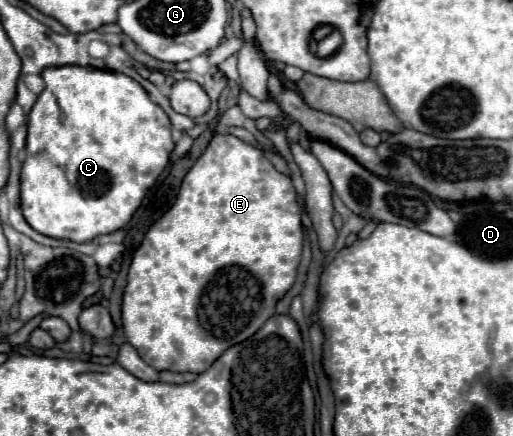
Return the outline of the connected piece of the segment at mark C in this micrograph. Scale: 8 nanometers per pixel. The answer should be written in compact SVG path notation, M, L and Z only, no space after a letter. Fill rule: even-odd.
M66 65L44 69L42 79L46 89L26 122L26 158L20 176L22 213L30 227L42 235L76 243L92 241L98 235L124 227L132 219L146 191L170 161L174 149L172 125L162 107L150 101L144 87L124 73Z

